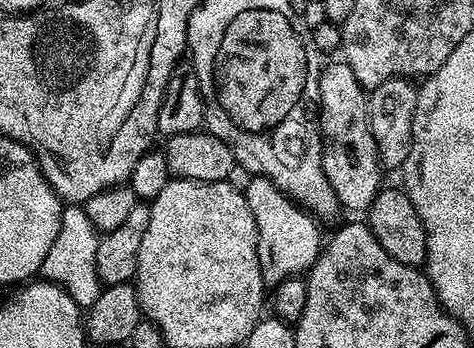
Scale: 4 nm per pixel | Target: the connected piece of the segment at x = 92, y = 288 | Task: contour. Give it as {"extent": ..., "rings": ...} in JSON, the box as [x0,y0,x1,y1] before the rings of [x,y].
{"extent":[39,205,103,308],"rings":[[[66,205],[61,212],[59,236],[55,236],[55,244],[51,244],[51,252],[47,252],[39,271],[44,281],[63,287],[71,296],[71,300],[75,300],[75,304],[82,308],[95,304],[95,300],[99,300],[103,289],[103,283],[95,264],[98,241],[99,232],[95,224],[91,224],[84,205]]]}

